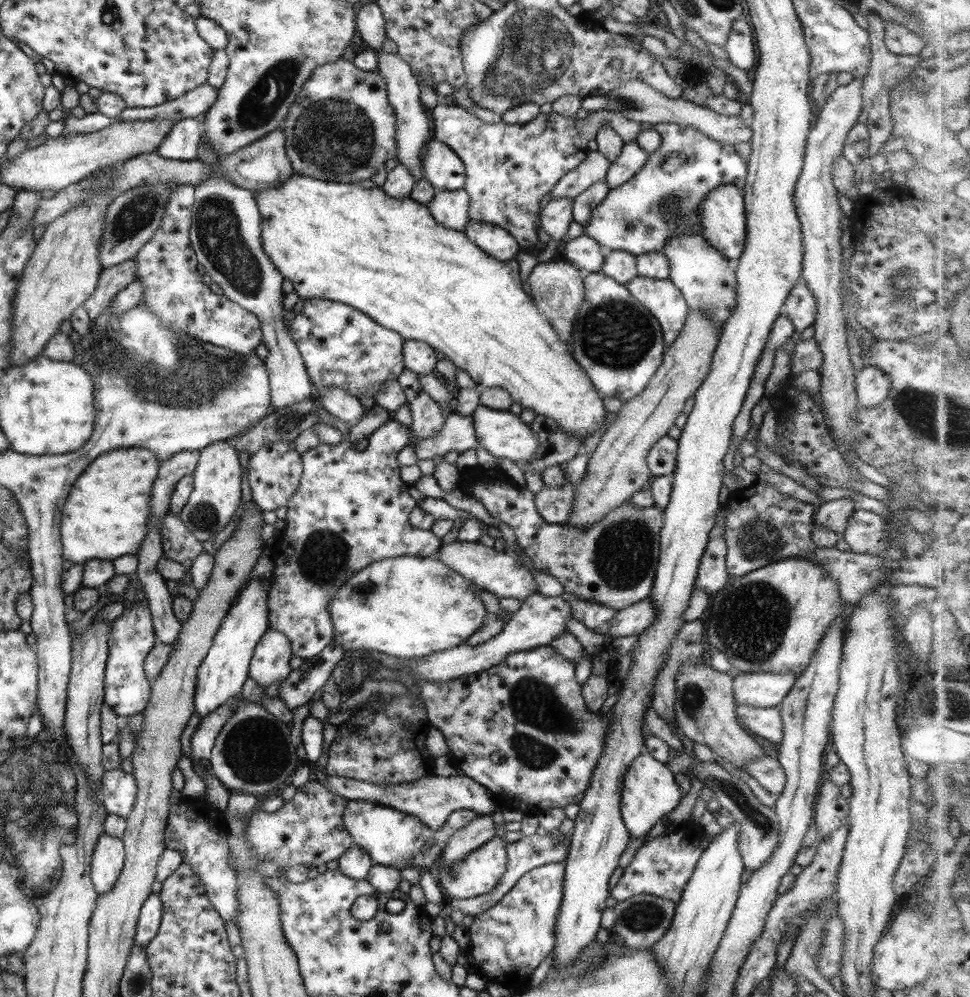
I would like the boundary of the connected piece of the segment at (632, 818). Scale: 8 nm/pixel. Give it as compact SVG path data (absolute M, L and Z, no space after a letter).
M641 750L624 770L620 788L619 810L629 836L631 838L643 837L657 820L677 806L680 798L681 794L673 773L669 772L662 762Z

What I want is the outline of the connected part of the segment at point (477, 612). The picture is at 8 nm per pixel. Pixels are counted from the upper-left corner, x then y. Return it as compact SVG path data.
M395 557L384 558L377 562L372 562L369 566L358 570L343 586L340 586L335 593L335 596L331 599L329 605L330 619L333 625L334 635L332 640L335 641L341 648L351 649L354 653L358 653L360 650L377 650L381 654L387 654L387 656L395 656L395 658L412 659L425 657L428 654L447 650L454 646L459 646L461 643L465 643L466 640L475 634L479 627L483 624L484 618L488 613L485 611L483 604L481 603L481 589L475 586L470 580L463 578L460 574L457 574L454 570L451 570L448 566L445 566L439 559L435 557Z

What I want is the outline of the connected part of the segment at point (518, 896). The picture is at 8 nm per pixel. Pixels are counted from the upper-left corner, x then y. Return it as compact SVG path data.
M564 861L549 863L529 870L515 882L515 886L505 894L499 902L473 917L471 924L465 928L469 937L469 946L465 949L475 962L473 974L485 980L499 980L500 977L512 977L525 981L529 975L541 964L541 960L552 952L555 946L555 920L561 906L563 896L563 866Z

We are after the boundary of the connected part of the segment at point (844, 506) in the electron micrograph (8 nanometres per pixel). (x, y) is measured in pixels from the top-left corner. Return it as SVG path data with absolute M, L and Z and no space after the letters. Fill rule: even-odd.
M837 498L831 501L822 501L814 512L813 522L821 528L827 528L837 534L835 548L839 551L849 552L849 547L843 539L843 532L847 526L847 519L851 516L857 504L849 498Z

